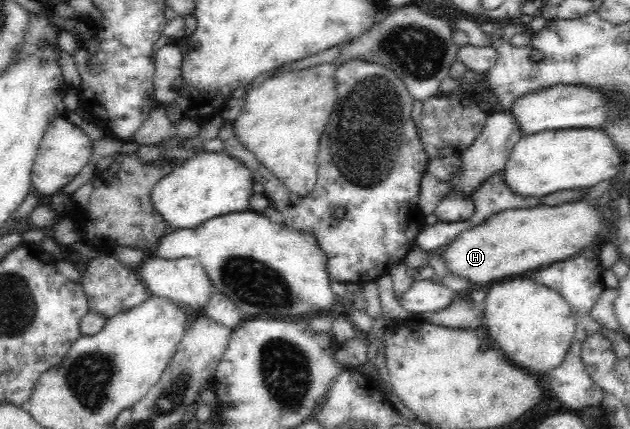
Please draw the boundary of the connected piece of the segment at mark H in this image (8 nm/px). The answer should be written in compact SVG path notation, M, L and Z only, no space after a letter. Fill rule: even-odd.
M586 198L558 206L497 212L482 224L459 233L458 238L443 247L441 258L449 273L482 287L570 258L594 244L604 228L604 207L594 207L590 201Z

